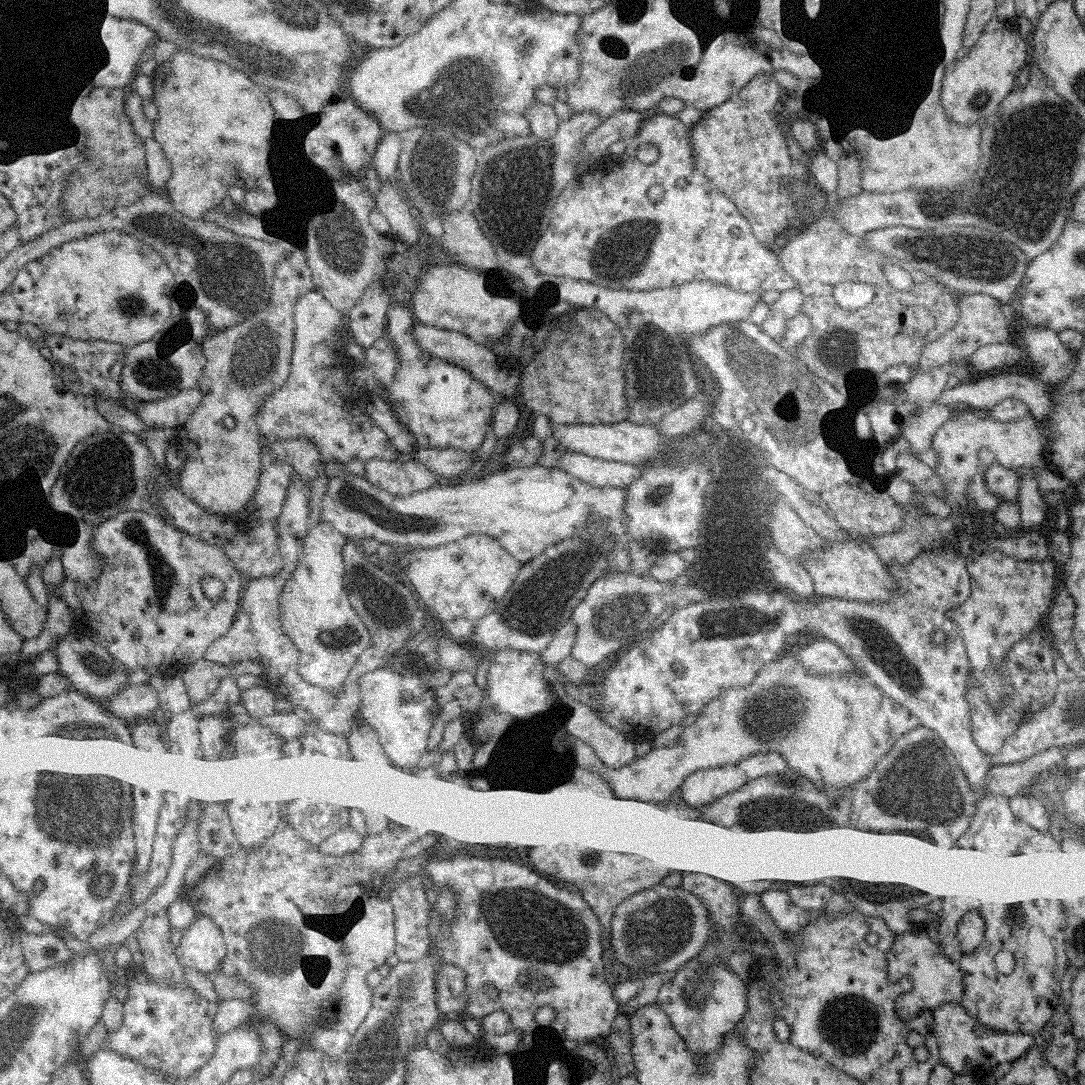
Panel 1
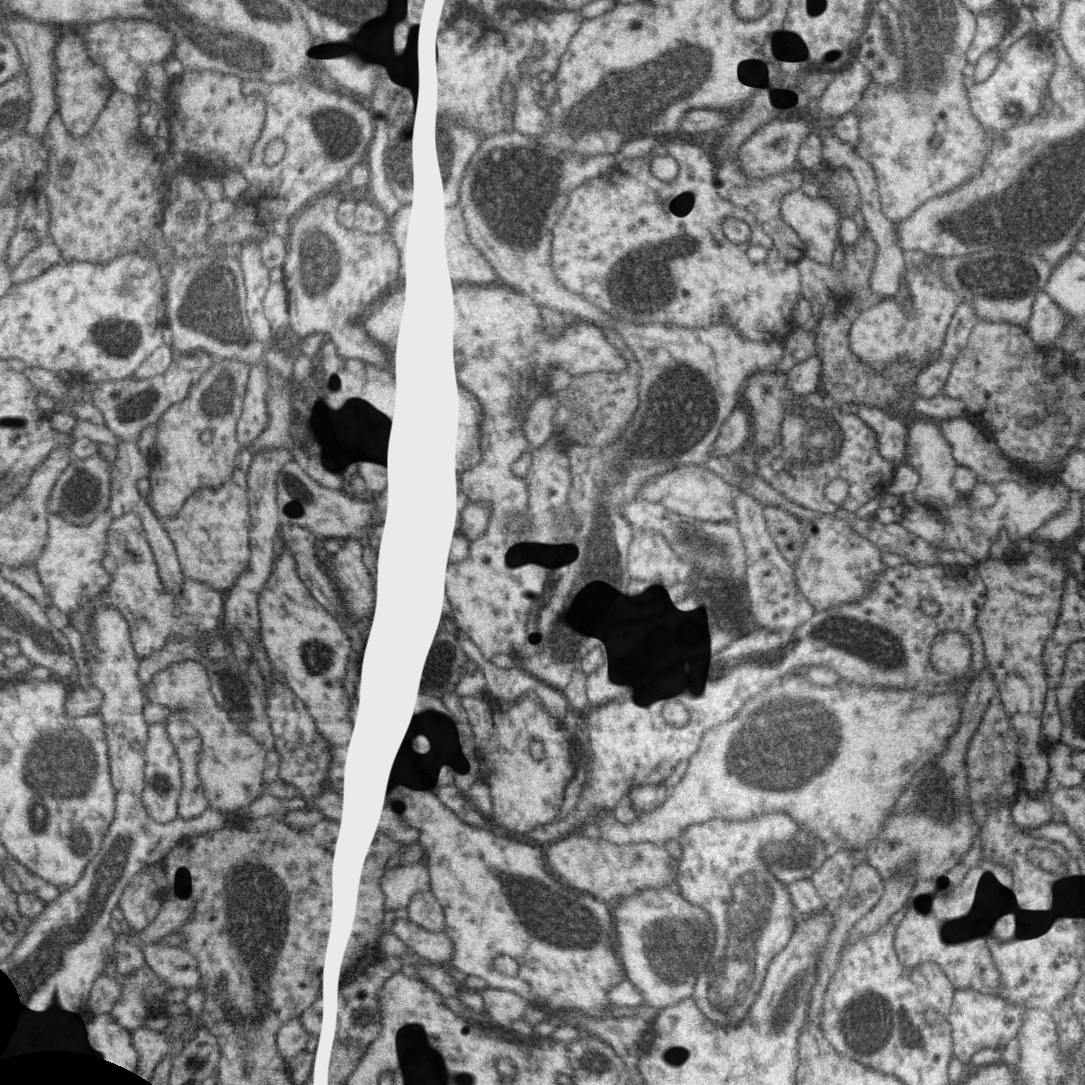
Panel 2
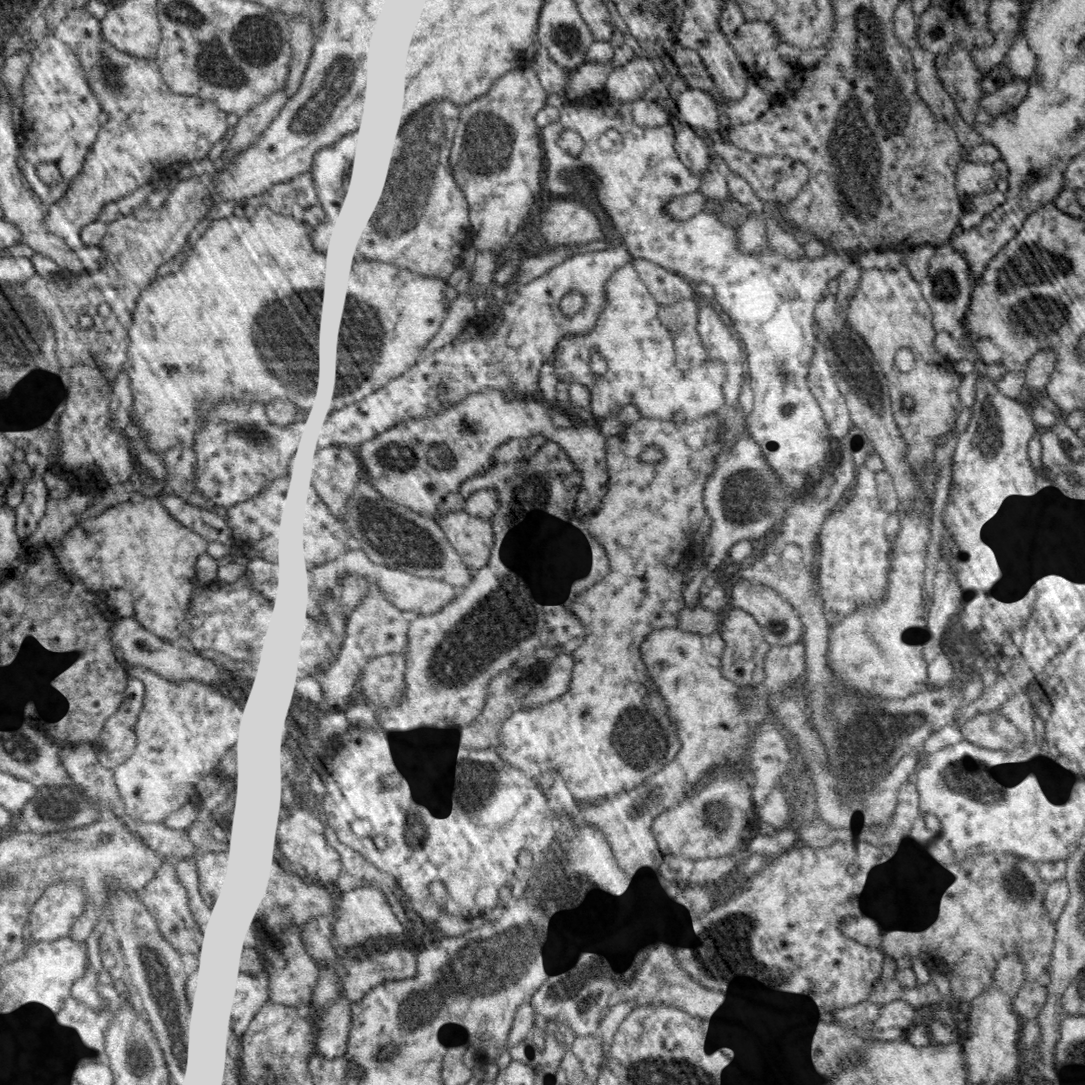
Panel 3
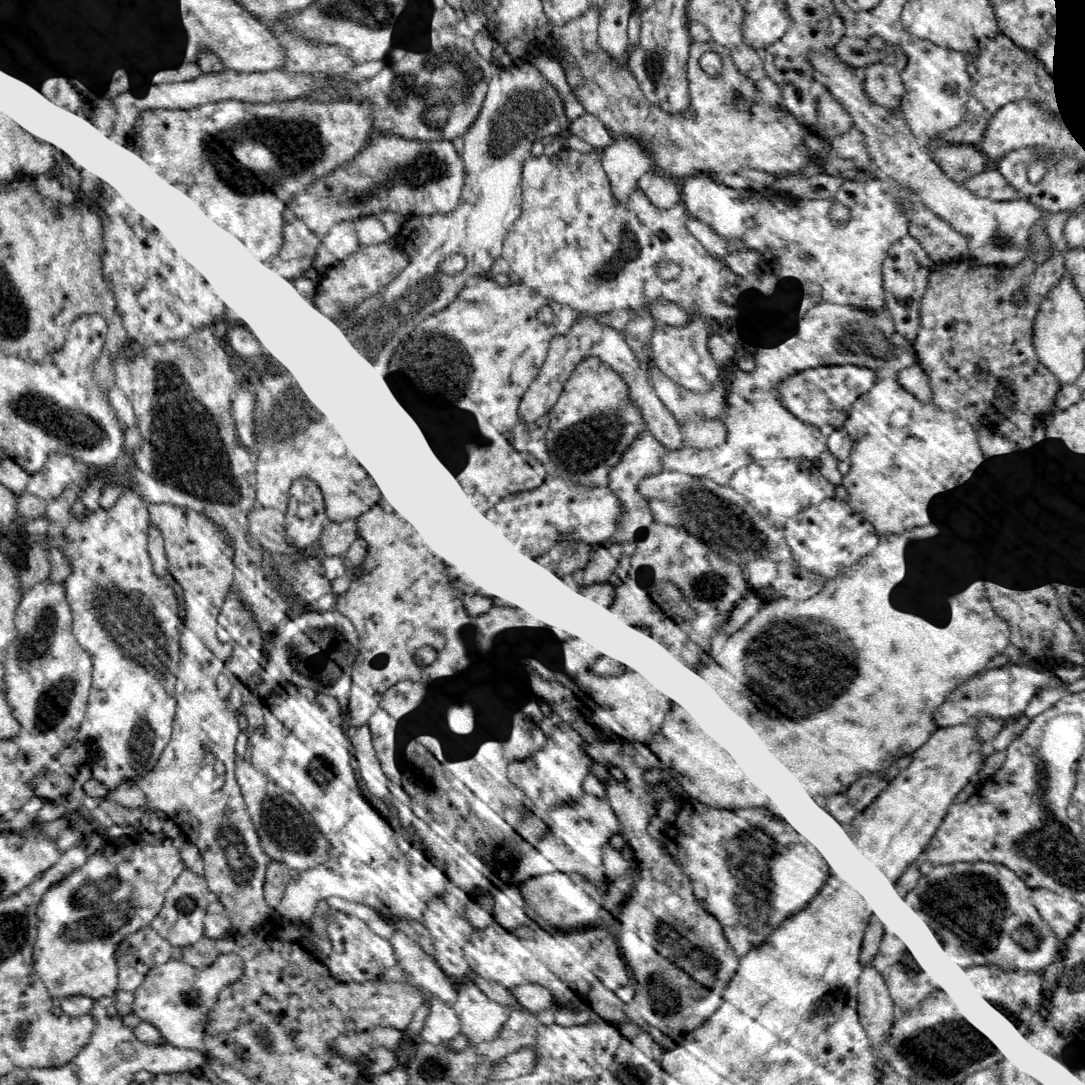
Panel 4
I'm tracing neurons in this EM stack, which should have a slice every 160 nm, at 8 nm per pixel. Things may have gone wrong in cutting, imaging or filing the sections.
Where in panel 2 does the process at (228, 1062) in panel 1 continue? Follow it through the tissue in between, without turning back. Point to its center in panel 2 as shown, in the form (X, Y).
(153, 1047)

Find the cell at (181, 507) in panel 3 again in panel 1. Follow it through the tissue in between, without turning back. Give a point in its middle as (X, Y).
(863, 510)

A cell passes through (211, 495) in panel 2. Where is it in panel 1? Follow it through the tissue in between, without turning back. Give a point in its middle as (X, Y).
(104, 474)

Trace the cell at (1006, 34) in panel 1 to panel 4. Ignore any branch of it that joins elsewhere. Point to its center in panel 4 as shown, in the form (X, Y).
(948, 10)

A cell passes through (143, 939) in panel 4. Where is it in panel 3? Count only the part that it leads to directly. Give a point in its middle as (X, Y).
(974, 208)

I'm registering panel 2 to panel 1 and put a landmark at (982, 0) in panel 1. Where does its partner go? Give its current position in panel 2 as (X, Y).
(1008, 14)

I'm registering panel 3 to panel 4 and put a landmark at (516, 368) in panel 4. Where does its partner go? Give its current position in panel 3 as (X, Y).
(564, 713)

